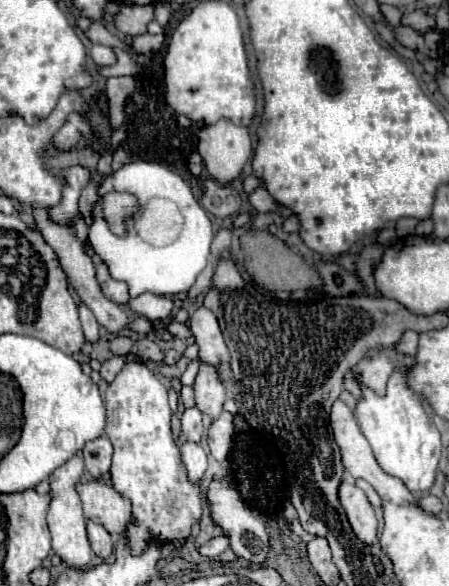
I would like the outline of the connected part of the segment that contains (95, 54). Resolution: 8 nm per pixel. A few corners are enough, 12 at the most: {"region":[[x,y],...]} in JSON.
{"region":[[94,44],[90,56],[98,66],[116,62],[110,46]]}

